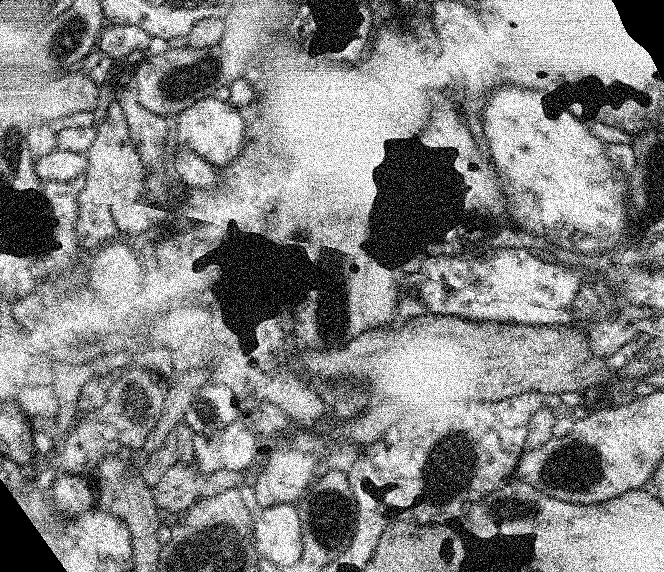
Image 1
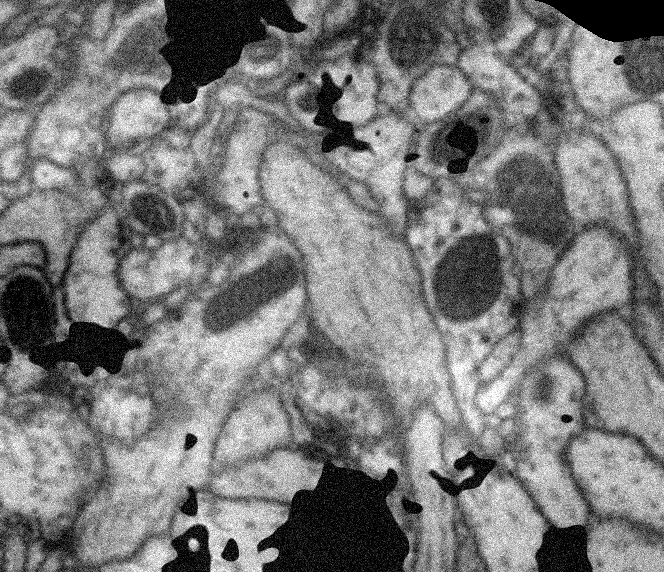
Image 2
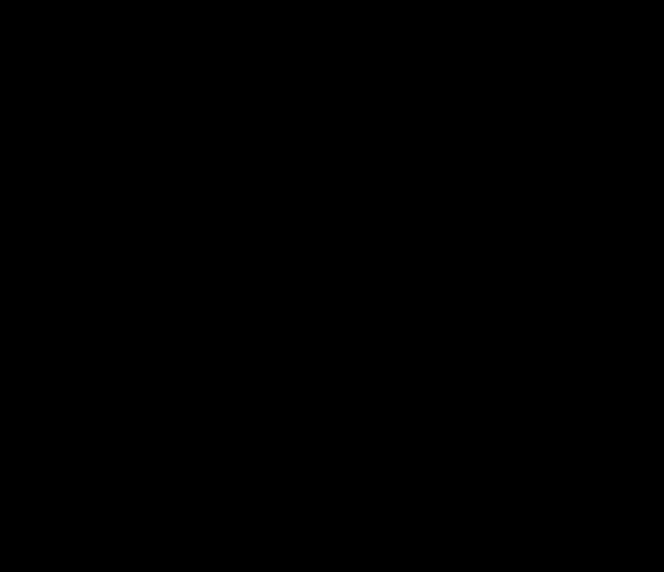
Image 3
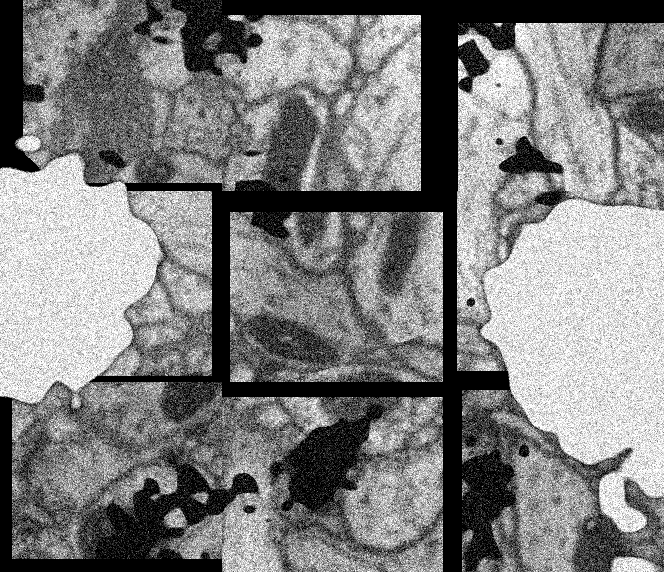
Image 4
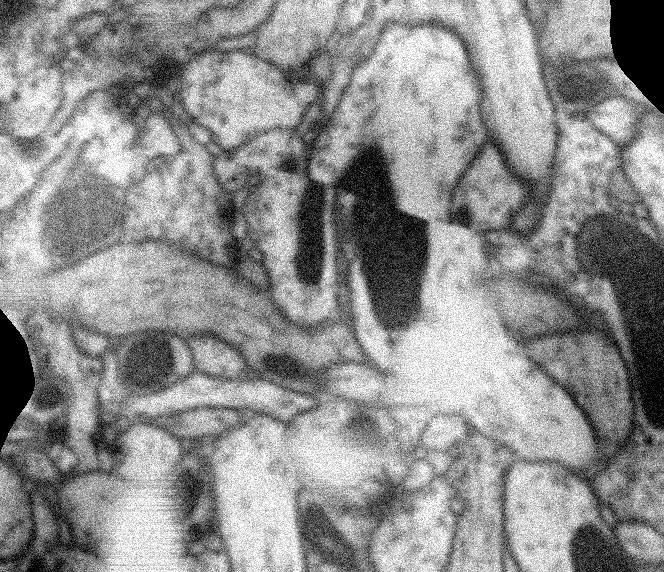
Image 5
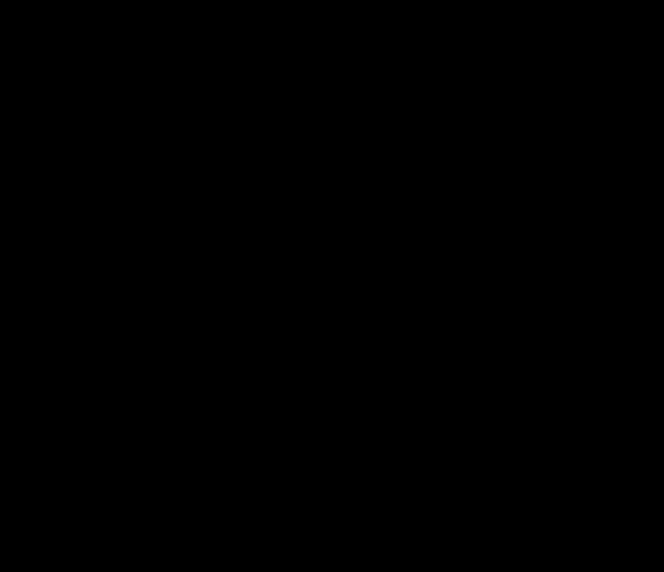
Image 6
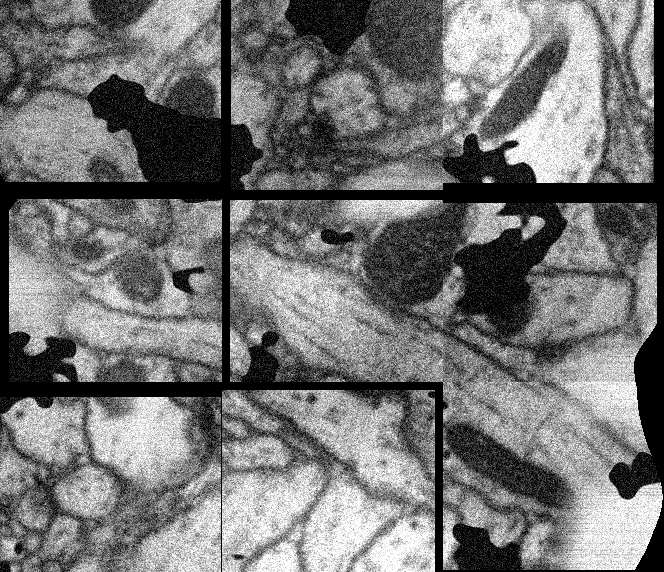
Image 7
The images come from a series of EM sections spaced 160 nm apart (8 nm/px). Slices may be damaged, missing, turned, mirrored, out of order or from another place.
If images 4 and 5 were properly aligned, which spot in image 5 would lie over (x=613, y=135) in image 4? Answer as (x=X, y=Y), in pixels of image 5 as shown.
(x=553, y=114)

